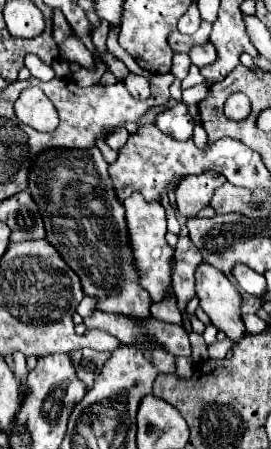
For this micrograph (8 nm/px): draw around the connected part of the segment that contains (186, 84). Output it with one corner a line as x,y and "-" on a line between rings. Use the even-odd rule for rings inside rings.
190,66
188,76
182,80
182,90
184,90
184,88
192,88
192,86
196,86
196,84
204,84
206,88
212,86
212,84
208,84
208,82
204,80
204,76
200,74
200,70
198,70
196,66

